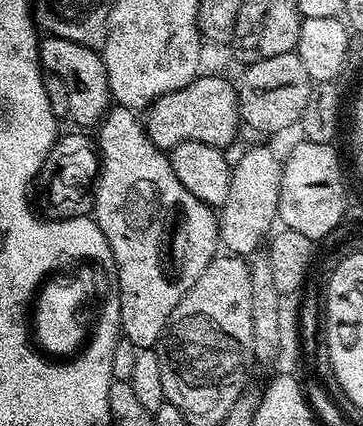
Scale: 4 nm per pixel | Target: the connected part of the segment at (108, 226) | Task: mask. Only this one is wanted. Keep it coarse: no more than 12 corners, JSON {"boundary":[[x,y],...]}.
{"boundary":[[135,110],[97,126],[92,217],[122,336],[154,349],[218,215]]}

